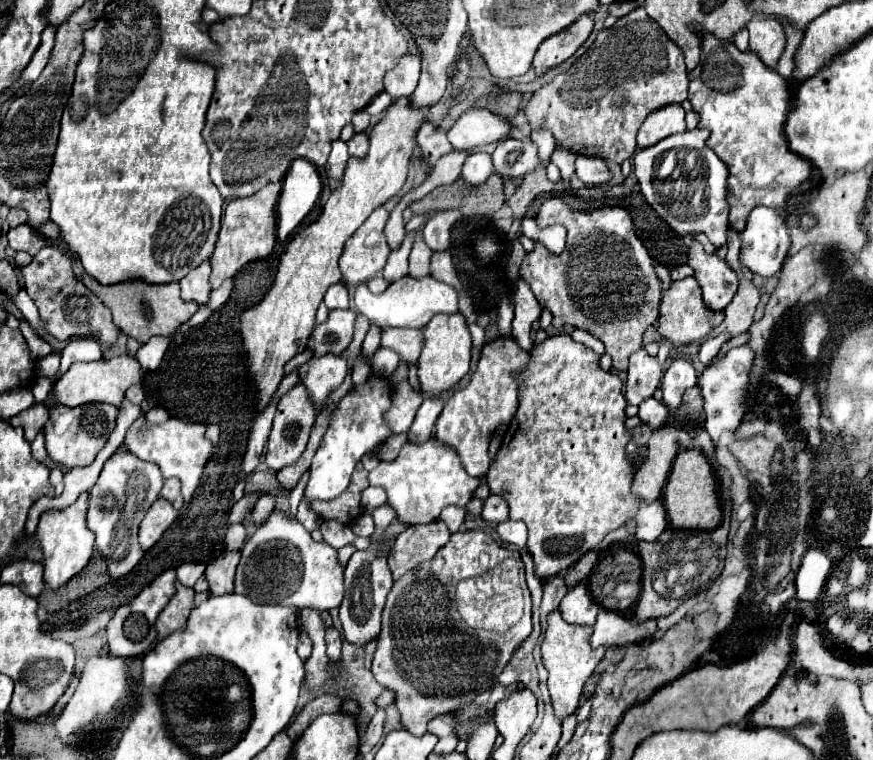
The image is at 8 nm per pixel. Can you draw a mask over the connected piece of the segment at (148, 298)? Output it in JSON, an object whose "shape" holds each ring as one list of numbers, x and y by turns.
{"shape":[[93,279,93,293,111,309,113,323,129,337,139,343,147,343,155,335,171,335,181,323,185,323,197,309,197,303,187,303,179,297,179,283,145,283,141,279,131,279,113,285,101,285]]}

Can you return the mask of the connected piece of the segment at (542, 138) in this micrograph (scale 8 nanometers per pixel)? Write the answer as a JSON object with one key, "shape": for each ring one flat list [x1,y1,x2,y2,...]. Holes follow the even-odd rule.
{"shape":[[532,131,530,138,538,147,541,167,545,167,547,161,551,159,553,149,555,149,553,135,547,133,547,131,543,131,543,133,541,133,541,131],[543,153,545,153,545,155,543,155]]}

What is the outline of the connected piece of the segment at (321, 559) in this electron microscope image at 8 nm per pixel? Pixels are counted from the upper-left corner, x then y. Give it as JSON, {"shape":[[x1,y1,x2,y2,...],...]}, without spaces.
{"shape":[[275,509,267,521,257,527,253,537,245,541,241,553,235,593,255,603,293,605,297,609,339,607,343,599,343,567,337,561,337,551,323,541,315,543,305,527,281,509]]}

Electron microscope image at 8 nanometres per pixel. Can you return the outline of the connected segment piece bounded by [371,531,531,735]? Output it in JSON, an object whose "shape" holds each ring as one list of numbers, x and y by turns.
{"shape":[[457,531,449,537,447,545,443,545,431,561,425,561,419,565,419,569,413,569,405,573,401,579,397,579,391,587,391,593,387,595,387,603,383,609,383,625,379,633,379,645,373,657,371,673,375,679,387,687,393,689,397,695,397,707,401,713,401,723,405,729,413,735,427,733,427,725,435,715,447,715,451,711,463,709,473,701,475,695,481,691,487,691,511,659,513,651,529,637,531,633,531,615,523,615,523,619,505,635,489,635,485,639,477,637,473,629,469,629,463,619,457,613,457,583,467,577,483,575,485,571,493,569,495,563,519,555,517,551,505,549,497,545,489,535,483,531]]}

